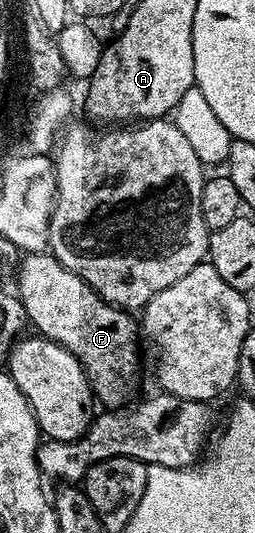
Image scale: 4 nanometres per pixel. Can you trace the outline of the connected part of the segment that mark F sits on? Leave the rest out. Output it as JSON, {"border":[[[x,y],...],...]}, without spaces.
{"border":[[[49,252],[27,253],[16,269],[16,294],[27,311],[31,326],[41,336],[60,343],[80,363],[97,400],[106,407],[122,407],[126,401],[126,380],[138,369],[140,325],[129,312],[108,305],[80,275],[65,269]]]}

